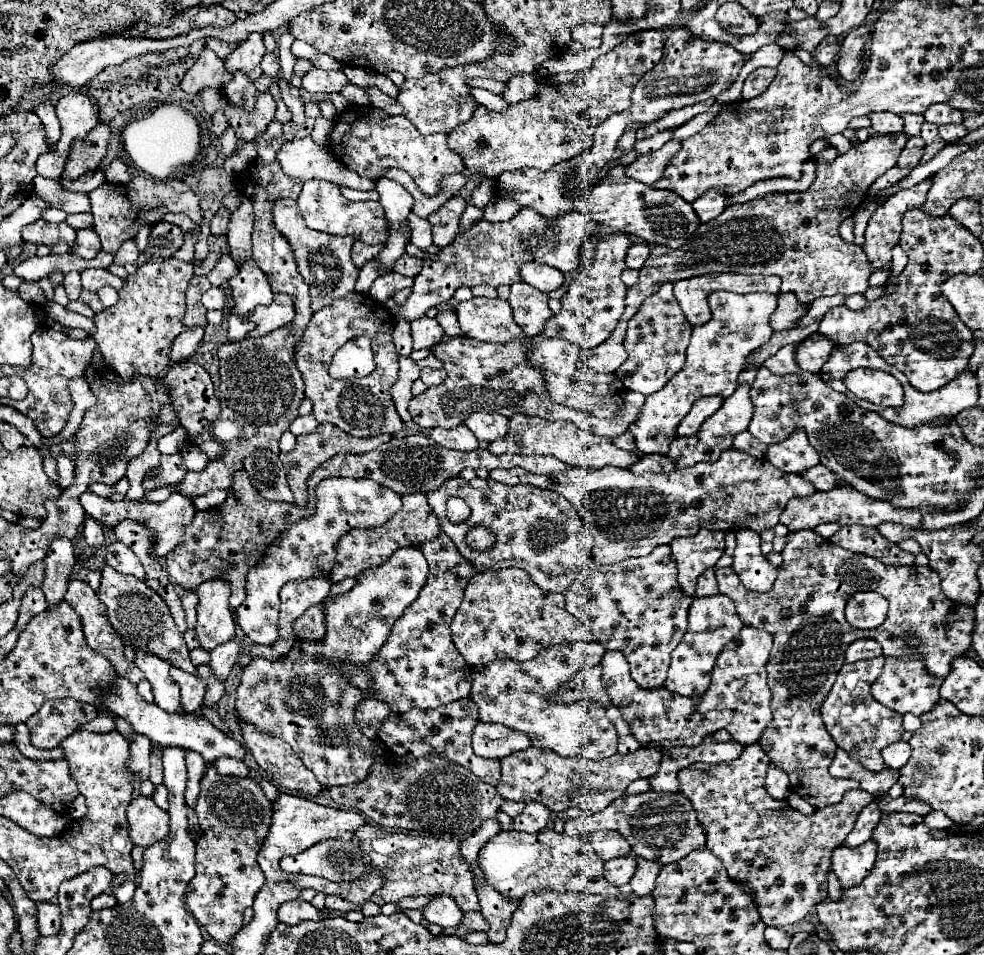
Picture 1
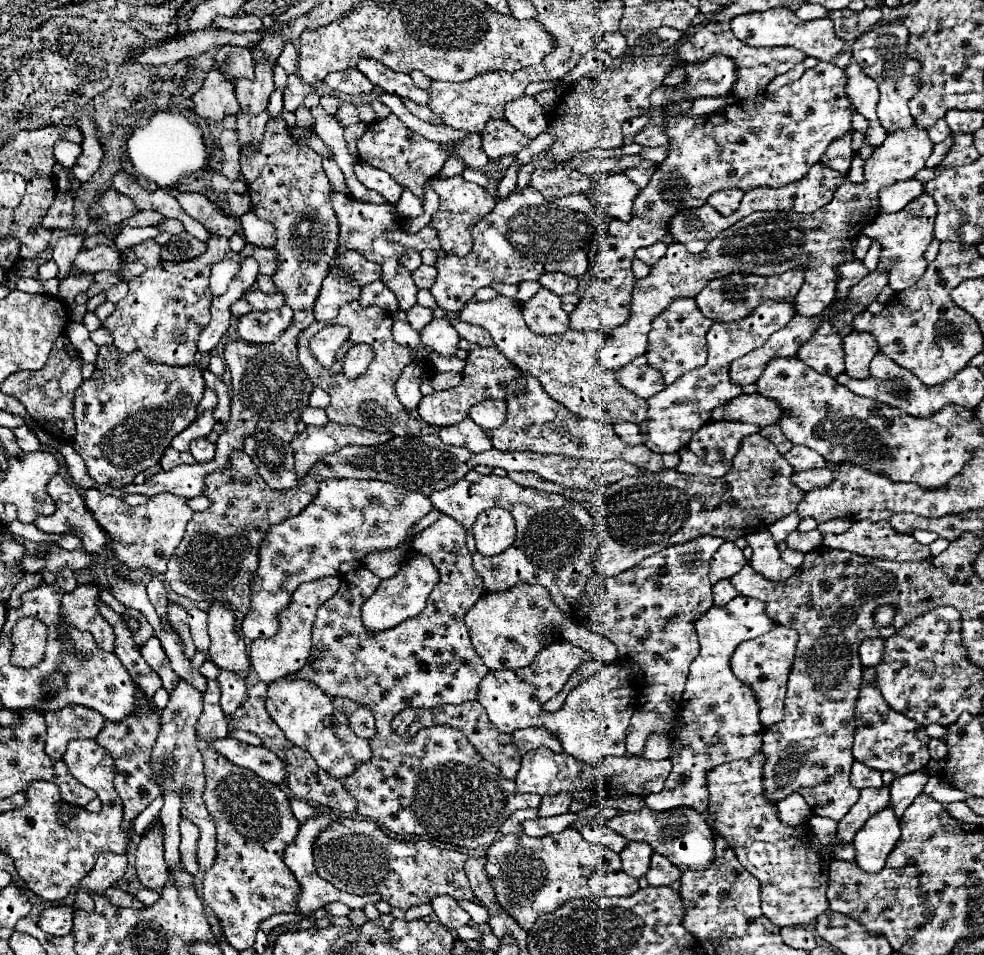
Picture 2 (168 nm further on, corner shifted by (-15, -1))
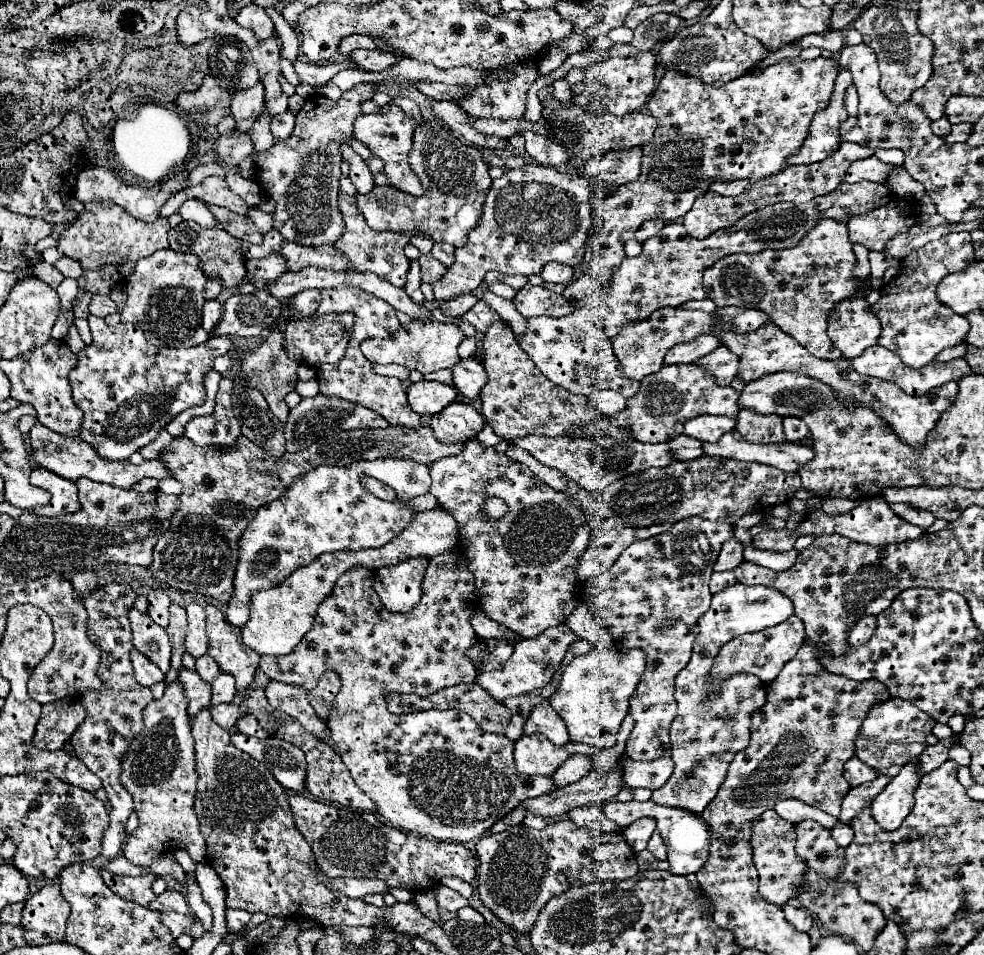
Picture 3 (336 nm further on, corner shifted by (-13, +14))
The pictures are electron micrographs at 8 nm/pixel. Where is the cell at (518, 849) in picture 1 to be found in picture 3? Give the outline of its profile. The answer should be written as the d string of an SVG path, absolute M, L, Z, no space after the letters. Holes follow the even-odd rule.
M570 819L554 821L542 831L530 829L526 825L516 825L516 827L508 827L502 833L490 833L476 843L476 857L478 857L478 893L482 903L502 923L522 933L530 933L532 923L536 921L540 909L548 903L550 897L560 895L574 885L632 879L638 873L636 855L626 845L620 833L598 833L592 829L576 827Z

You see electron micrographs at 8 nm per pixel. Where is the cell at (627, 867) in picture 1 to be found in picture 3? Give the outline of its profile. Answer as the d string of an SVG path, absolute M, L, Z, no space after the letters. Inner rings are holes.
M642 817L642 819L634 821L630 827L622 829L622 835L626 837L626 843L632 847L632 851L640 853L646 849L646 843L654 829L656 829L656 821Z

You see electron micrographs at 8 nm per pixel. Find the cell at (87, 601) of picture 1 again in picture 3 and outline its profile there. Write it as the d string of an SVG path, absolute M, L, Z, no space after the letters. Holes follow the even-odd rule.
M132 647L130 651L130 659L132 659L132 665L134 665L134 675L136 675L136 681L144 687L150 687L158 681L164 681L164 673L152 663L146 659L146 655L142 655L136 647Z

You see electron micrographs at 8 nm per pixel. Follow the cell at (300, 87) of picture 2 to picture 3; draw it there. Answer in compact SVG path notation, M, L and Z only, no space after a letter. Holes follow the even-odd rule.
M296 61L294 63L294 71L298 75L298 81L300 83L306 83L310 87L316 87L316 85L324 85L328 83L338 71L342 69L348 69L346 63L328 63L328 65L314 65L314 63L300 63Z

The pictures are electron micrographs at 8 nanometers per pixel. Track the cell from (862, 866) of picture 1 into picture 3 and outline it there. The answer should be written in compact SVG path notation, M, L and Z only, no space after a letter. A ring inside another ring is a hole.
M914 761L906 763L900 773L890 779L886 789L872 801L870 811L874 821L884 831L894 831L900 827L904 817L910 813L914 805L914 789L920 777L914 777Z

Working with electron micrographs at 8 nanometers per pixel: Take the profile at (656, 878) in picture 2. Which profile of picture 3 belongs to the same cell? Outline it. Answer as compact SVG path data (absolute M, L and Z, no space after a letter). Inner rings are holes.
M658 831L652 833L652 837L650 837L646 849L648 849L656 859L660 859L660 861L666 859L666 845L664 845L664 841L662 841L662 837L660 837Z

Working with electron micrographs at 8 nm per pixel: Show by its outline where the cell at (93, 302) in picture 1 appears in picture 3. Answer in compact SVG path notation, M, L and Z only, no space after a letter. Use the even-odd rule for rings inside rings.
M94 295L92 297L92 303L90 303L90 313L92 315L104 317L104 315L116 313L116 311L118 311L118 307L116 307L116 303L108 295Z

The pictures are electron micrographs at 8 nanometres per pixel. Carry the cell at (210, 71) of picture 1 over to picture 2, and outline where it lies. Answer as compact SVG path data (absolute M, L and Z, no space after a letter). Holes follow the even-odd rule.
M218 70L208 72L202 88L192 96L192 104L194 114L212 122L222 122L224 116L240 112L234 84L224 80L222 72Z

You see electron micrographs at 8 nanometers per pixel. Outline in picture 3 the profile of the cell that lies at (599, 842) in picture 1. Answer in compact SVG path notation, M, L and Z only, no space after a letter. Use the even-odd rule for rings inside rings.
M590 805L590 807L578 807L568 813L568 817L578 825L578 827L588 827L594 831L602 833L618 833L620 827L604 817L602 805Z

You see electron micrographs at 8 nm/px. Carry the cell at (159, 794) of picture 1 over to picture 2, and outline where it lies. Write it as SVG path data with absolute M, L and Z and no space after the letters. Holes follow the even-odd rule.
M182 818L182 822L180 822L180 833L179 853L181 863L188 874L196 876L199 870L198 862L196 862L196 850L200 832L198 832L198 828L192 822L188 822L186 818Z

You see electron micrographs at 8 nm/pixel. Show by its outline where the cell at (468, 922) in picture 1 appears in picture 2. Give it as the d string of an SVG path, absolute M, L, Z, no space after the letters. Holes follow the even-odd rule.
M458 900L458 904L472 916L472 920L474 920L476 924L486 924L486 922L488 922L488 910L482 908L480 904L468 902L468 900Z

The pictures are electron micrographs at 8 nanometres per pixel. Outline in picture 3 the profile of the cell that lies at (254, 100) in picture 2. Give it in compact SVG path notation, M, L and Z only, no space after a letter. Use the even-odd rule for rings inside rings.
M258 81L252 87L244 87L232 95L232 115L236 119L236 127L242 131L250 131L256 117L264 107L264 85Z

